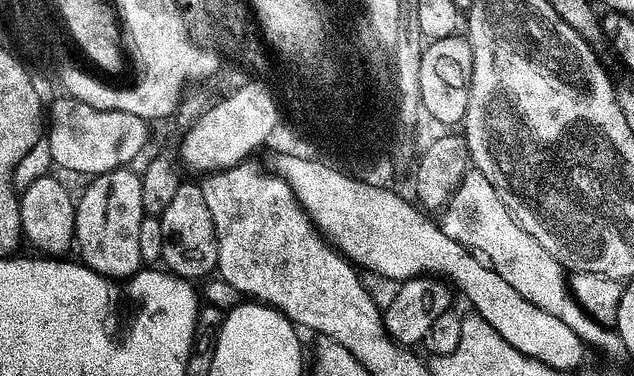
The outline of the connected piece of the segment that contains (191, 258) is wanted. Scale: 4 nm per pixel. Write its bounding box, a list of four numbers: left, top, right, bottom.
[160,183,219,282]

